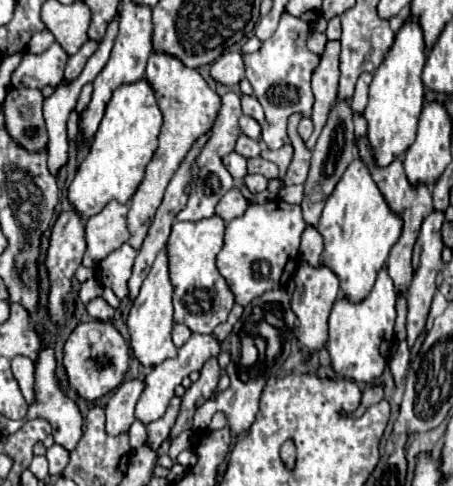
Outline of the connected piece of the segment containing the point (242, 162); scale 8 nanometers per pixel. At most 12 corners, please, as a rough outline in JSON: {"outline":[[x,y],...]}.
{"outline":[[238,153],[226,155],[224,167],[240,181],[246,175],[246,159]]}

